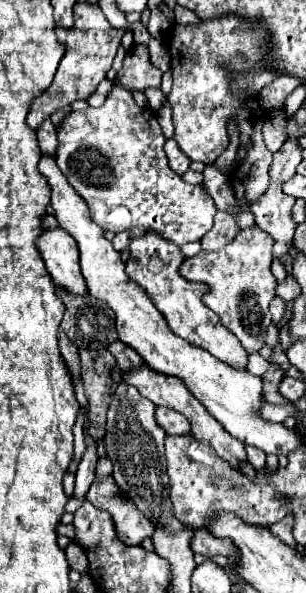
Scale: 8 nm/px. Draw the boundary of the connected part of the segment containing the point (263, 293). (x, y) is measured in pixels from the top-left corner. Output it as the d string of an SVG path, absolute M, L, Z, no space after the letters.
M261 228L239 230L235 240L215 252L199 252L197 256L185 258L179 268L179 274L185 280L203 282L209 290L203 296L203 304L219 314L225 328L229 328L247 352L261 348L261 336L265 336L267 326L271 324L269 302L275 298L277 280L271 274L273 258L273 240Z

